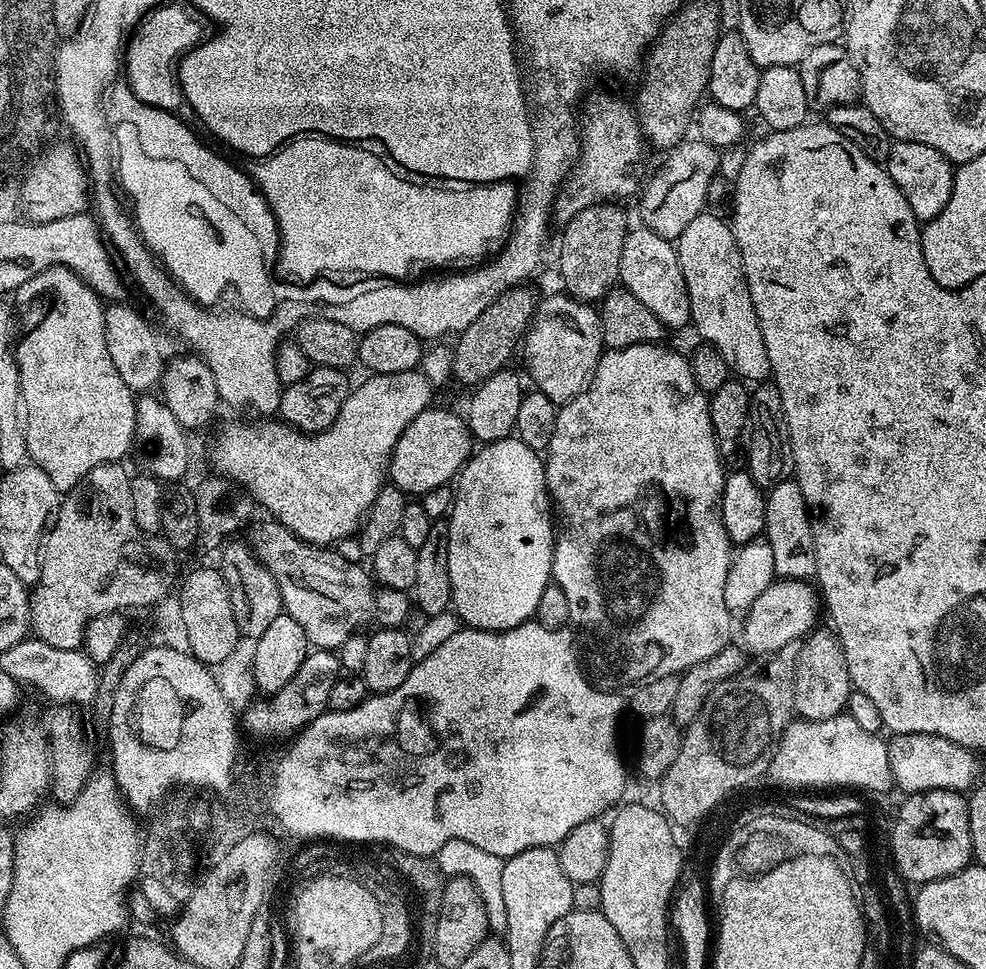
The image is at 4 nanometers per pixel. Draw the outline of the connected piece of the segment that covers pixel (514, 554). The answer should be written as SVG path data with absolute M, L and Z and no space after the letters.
M515 438L493 440L485 443L481 450L473 451L468 463L460 470L458 483L454 488L452 511L448 522L448 565L450 566L450 586L452 587L451 607L455 615L469 628L481 628L484 632L505 632L519 624L531 621L536 614L538 598L542 598L542 590L552 580L552 546L554 543L554 509L548 495L548 483L544 477L544 460L541 453L530 450L526 442Z

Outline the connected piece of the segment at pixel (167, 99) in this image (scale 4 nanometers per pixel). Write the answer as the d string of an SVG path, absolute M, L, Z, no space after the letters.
M187 3L163 4L153 8L127 37L122 67L124 71L132 68L132 77L127 80L132 92L140 92L144 100L152 101L152 106L160 108L162 112L175 113L172 106L172 88L180 87L178 61L184 53L191 52L205 39L205 21Z

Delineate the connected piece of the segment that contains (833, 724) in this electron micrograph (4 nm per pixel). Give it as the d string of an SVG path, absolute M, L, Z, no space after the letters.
M841 714L825 720L793 719L784 727L781 734L784 744L781 744L780 755L776 757L775 773L783 780L791 783L828 783L840 781L840 783L867 784L871 790L879 789L887 784L887 761L884 758L884 749L877 743L879 735L867 732L861 721L851 714Z

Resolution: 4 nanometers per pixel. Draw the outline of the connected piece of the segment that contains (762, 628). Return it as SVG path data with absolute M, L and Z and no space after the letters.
M777 579L766 590L762 590L762 594L758 594L754 606L743 617L743 647L749 653L752 651L779 654L782 646L803 641L804 637L817 627L816 615L821 615L821 612L821 597L808 580Z

